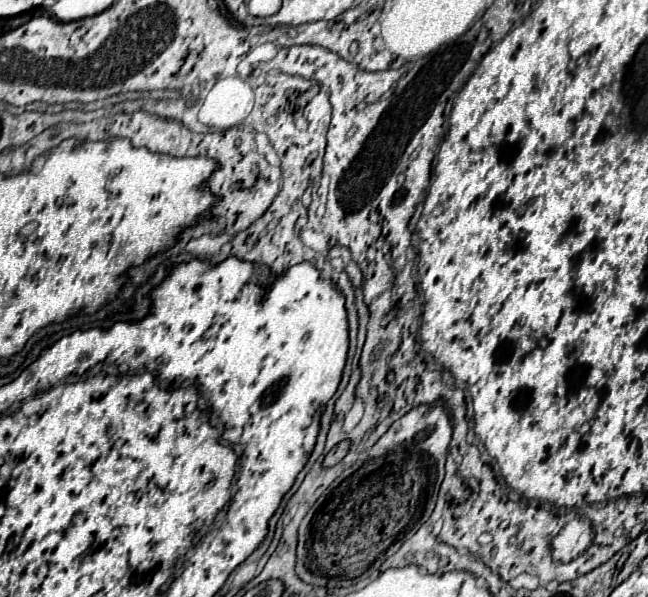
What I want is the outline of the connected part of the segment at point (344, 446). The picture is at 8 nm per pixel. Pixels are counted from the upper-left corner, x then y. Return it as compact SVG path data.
M344 439L344 441L340 441L328 455L326 455L326 459L324 459L324 465L328 467L328 465L336 465L336 463L340 463L344 457L346 457L346 453L350 451L350 439Z

